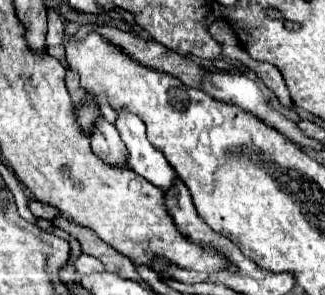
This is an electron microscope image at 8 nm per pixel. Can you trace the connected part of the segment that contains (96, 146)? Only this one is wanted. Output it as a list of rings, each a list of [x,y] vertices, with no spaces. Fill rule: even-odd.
[[[103,116],[97,118],[93,130],[89,132],[89,140],[91,140],[91,148],[93,152],[103,158],[107,164],[111,166],[125,166],[125,156],[127,156],[127,148],[117,132],[117,128],[113,124],[109,124]]]

